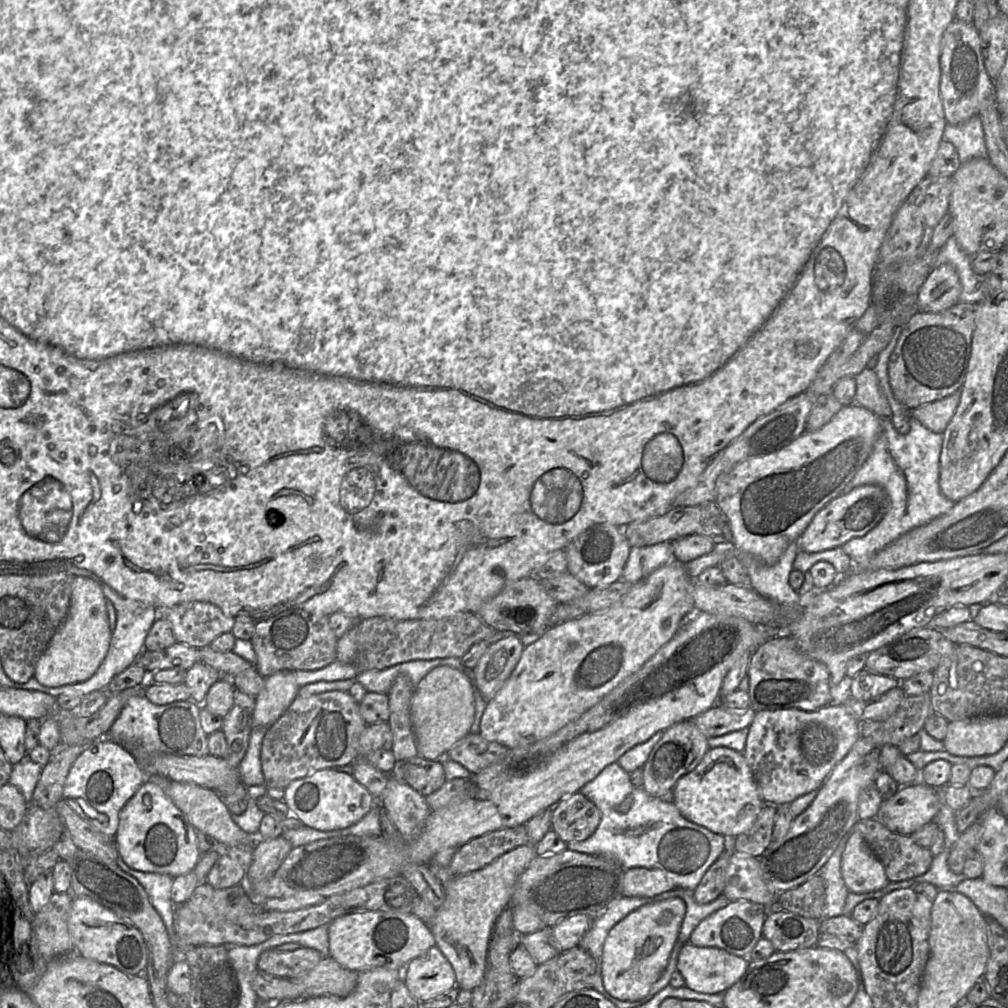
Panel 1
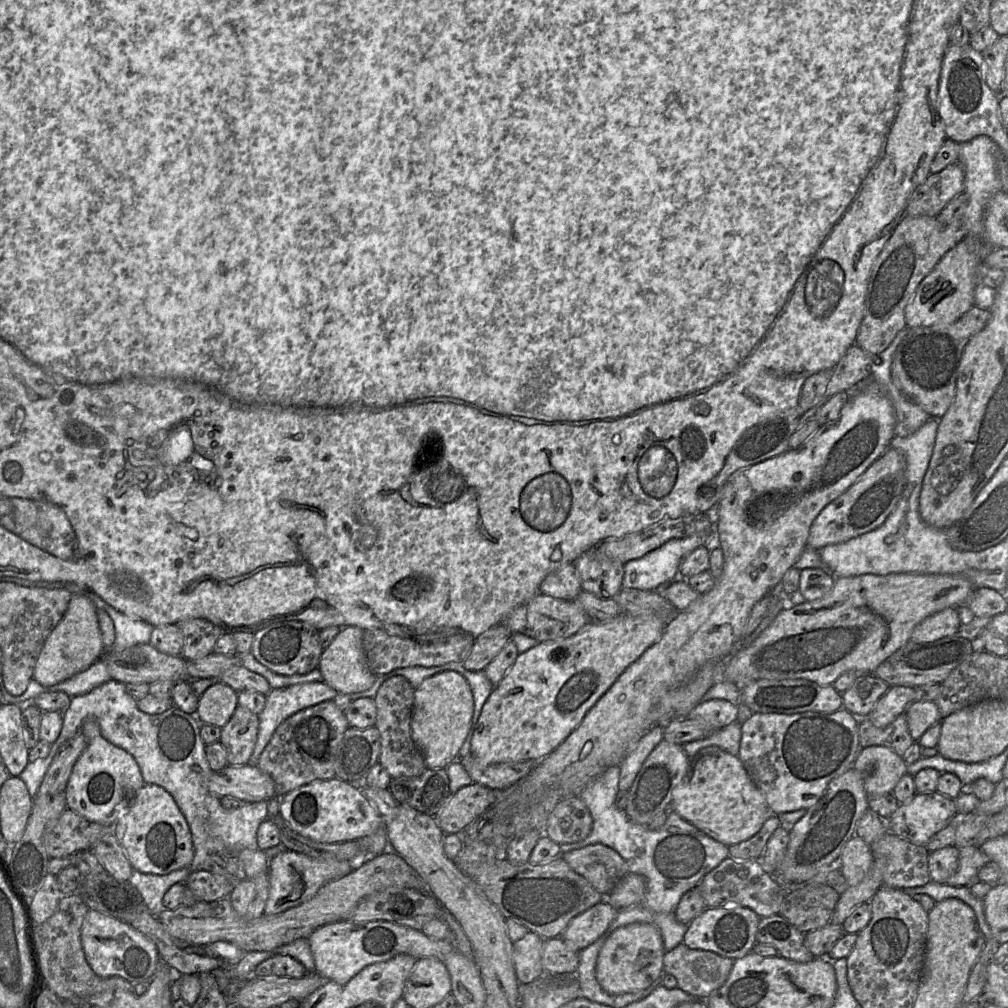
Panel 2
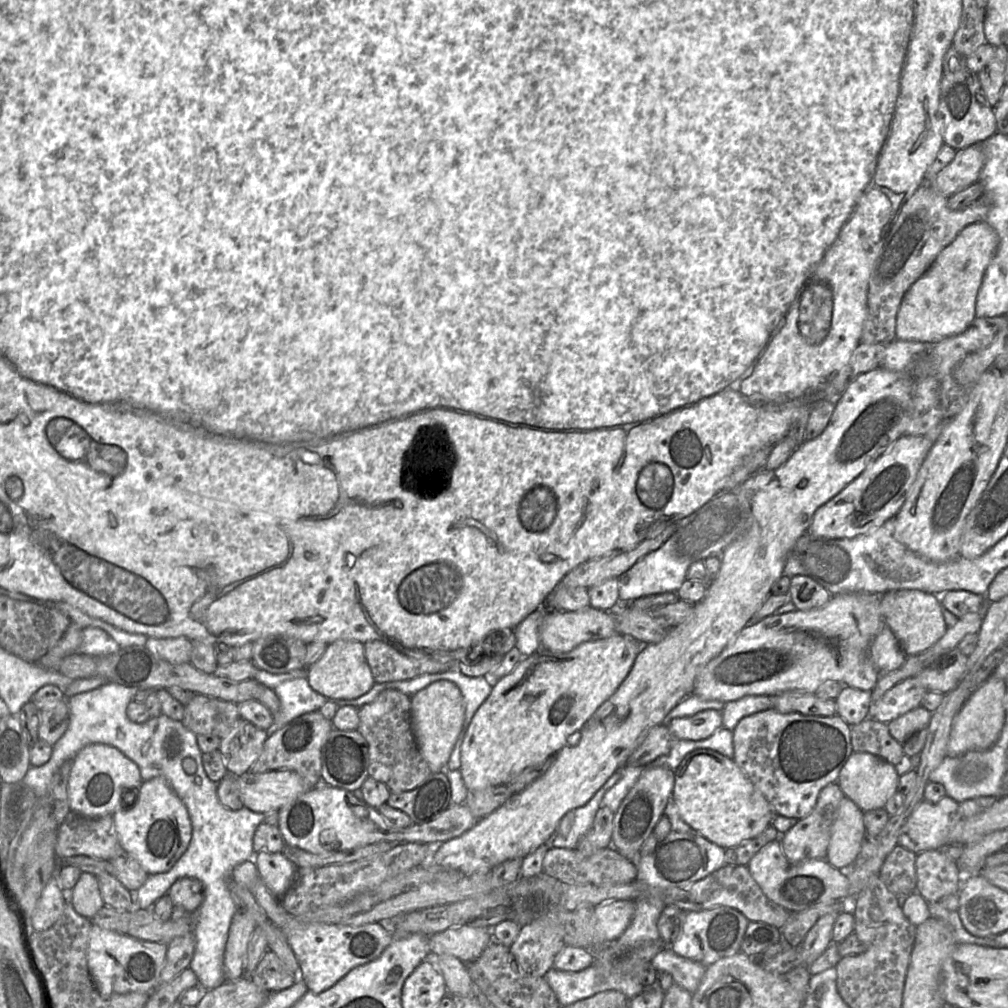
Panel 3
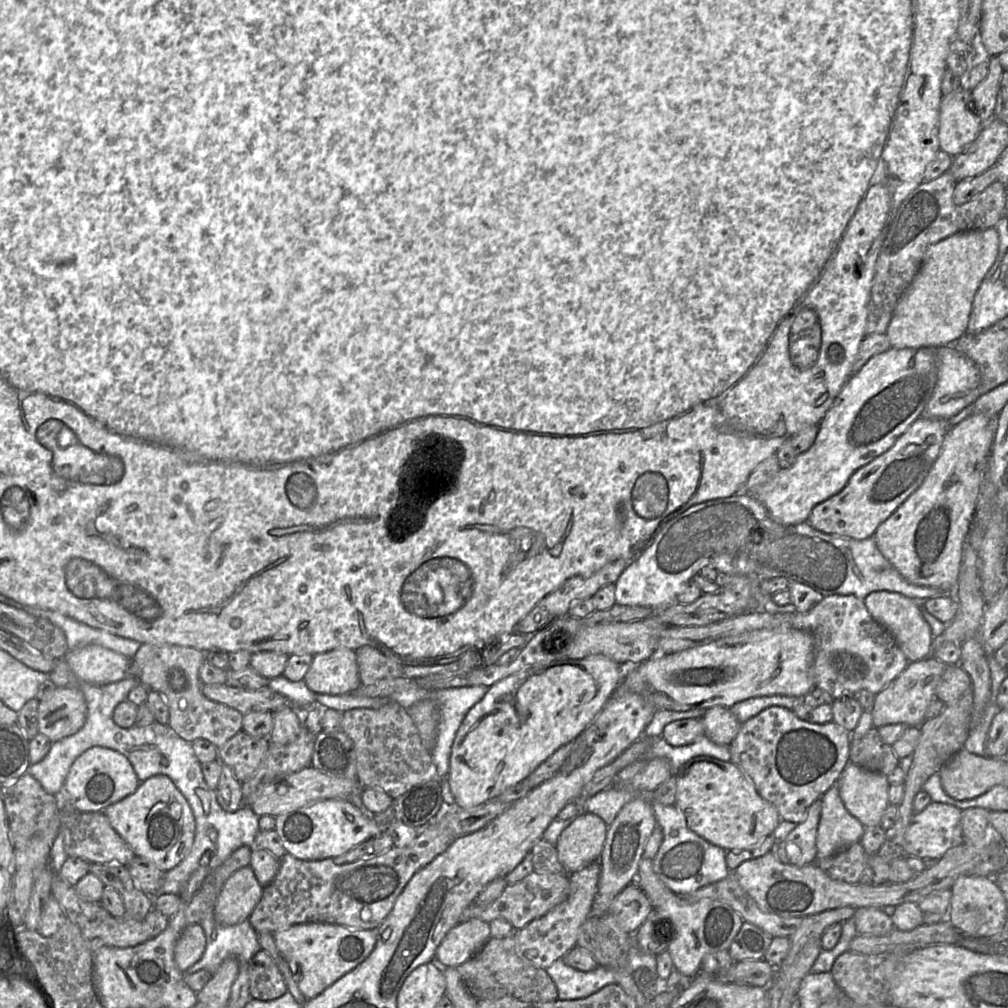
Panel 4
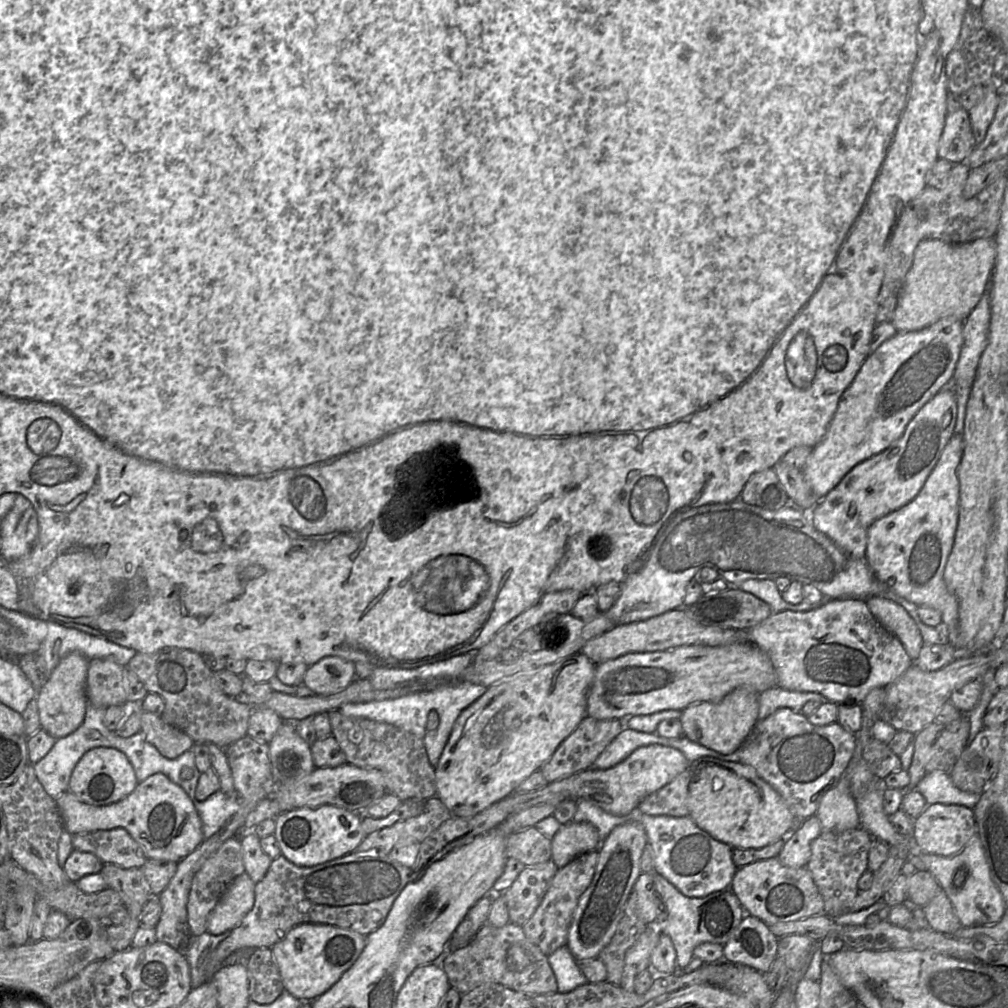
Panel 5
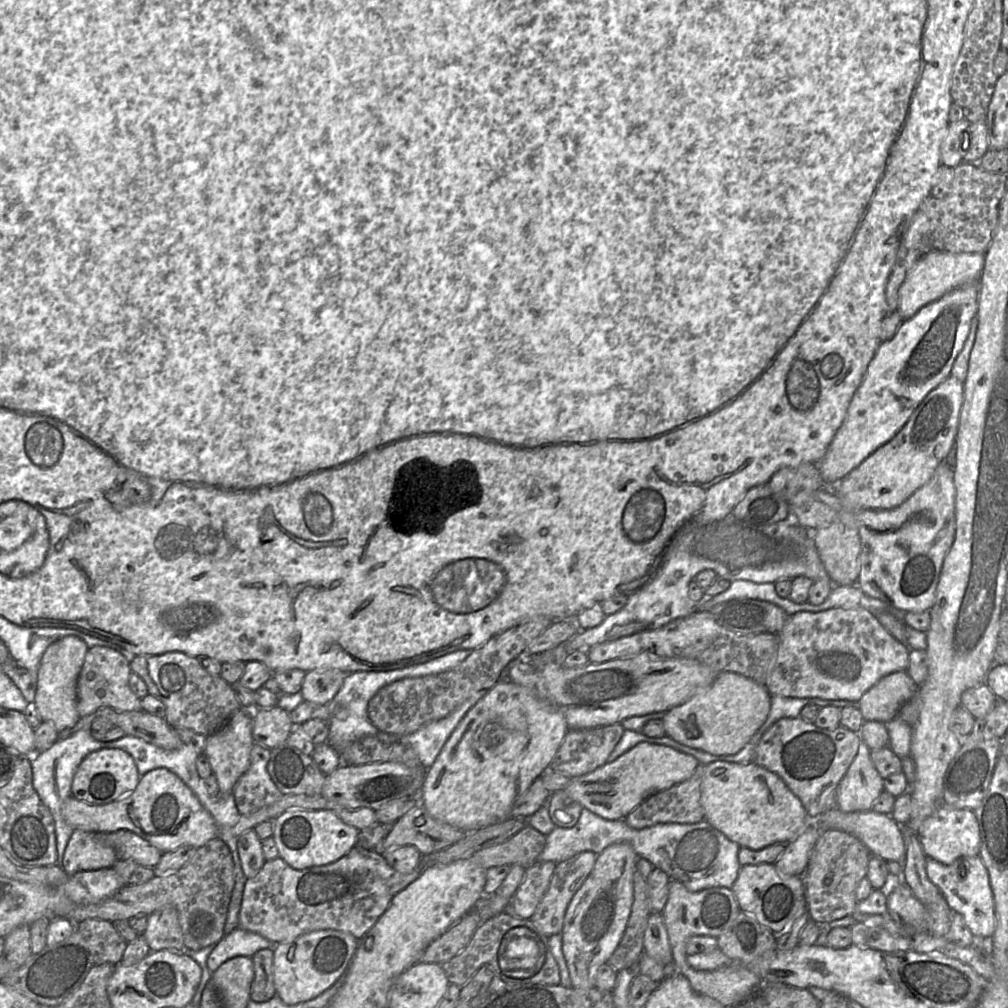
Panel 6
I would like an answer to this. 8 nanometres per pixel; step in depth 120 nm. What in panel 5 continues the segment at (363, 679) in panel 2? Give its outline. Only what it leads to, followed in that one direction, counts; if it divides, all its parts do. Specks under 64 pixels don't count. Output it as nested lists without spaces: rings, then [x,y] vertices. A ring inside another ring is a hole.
[[[327,656],[308,666],[302,684],[315,695],[328,696],[345,689],[355,678],[354,662],[338,656]]]

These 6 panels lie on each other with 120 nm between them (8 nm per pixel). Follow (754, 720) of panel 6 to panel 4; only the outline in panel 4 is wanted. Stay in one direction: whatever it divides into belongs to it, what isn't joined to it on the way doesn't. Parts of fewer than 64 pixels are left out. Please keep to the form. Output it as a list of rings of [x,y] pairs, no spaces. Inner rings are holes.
[[[714,706],[705,710],[701,718],[703,735],[718,745],[729,746],[741,728],[741,724],[729,708]]]

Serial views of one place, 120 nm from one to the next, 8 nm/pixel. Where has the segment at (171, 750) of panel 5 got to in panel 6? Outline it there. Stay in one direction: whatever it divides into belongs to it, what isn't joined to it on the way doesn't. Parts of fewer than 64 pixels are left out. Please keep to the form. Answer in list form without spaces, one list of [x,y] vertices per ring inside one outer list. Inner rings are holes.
[[[102,708],[93,714],[80,717],[73,727],[58,732],[58,740],[65,739],[81,729],[90,728],[97,717],[109,719],[114,726],[123,729],[125,735],[143,739],[166,750],[174,750],[184,744],[164,717],[143,710],[122,712],[111,708]]]

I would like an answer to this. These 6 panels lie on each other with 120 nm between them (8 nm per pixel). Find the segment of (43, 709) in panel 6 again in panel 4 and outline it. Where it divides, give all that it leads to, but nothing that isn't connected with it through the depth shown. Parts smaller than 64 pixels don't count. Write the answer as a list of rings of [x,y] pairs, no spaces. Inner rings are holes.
[[[76,686],[56,687],[39,701],[38,732],[56,742],[79,731],[86,718],[83,692]]]

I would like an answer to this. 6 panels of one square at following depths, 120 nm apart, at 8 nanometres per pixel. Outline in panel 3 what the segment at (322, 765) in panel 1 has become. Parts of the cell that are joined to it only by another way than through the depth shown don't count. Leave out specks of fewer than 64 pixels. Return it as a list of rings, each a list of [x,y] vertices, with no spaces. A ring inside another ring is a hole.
[[[319,711],[304,714],[281,729],[270,733],[260,756],[251,766],[250,771],[264,773],[275,770],[291,770],[299,774],[309,788],[314,788],[322,784],[321,751],[333,730],[332,721],[326,719]]]

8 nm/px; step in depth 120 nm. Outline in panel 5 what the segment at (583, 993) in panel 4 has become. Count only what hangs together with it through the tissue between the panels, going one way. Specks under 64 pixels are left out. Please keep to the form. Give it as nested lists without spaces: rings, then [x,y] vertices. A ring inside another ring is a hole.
[[[566,945],[559,947],[548,957],[548,962],[555,974],[558,992],[567,993],[588,983],[578,961]]]

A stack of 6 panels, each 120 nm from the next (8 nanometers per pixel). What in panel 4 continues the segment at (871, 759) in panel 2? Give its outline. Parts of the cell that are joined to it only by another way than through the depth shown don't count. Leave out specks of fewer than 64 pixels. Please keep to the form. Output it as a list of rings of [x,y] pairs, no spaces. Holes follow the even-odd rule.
[[[849,762],[837,783],[841,799],[846,809],[865,827],[881,825],[882,816],[889,806],[890,782],[888,776]]]

